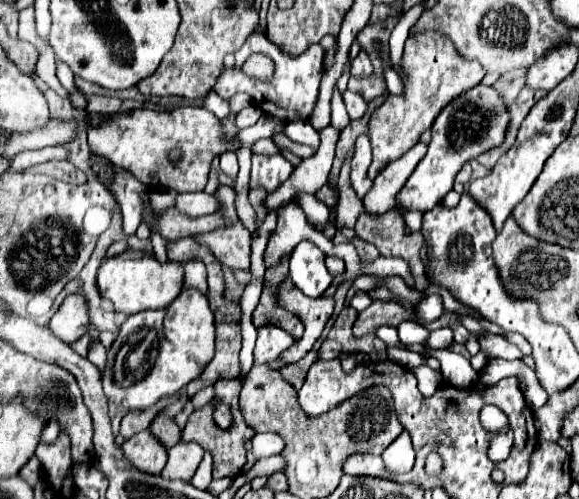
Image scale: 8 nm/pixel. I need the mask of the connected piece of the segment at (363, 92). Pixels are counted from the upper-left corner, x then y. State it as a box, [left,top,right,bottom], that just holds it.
[349,75,387,101]

